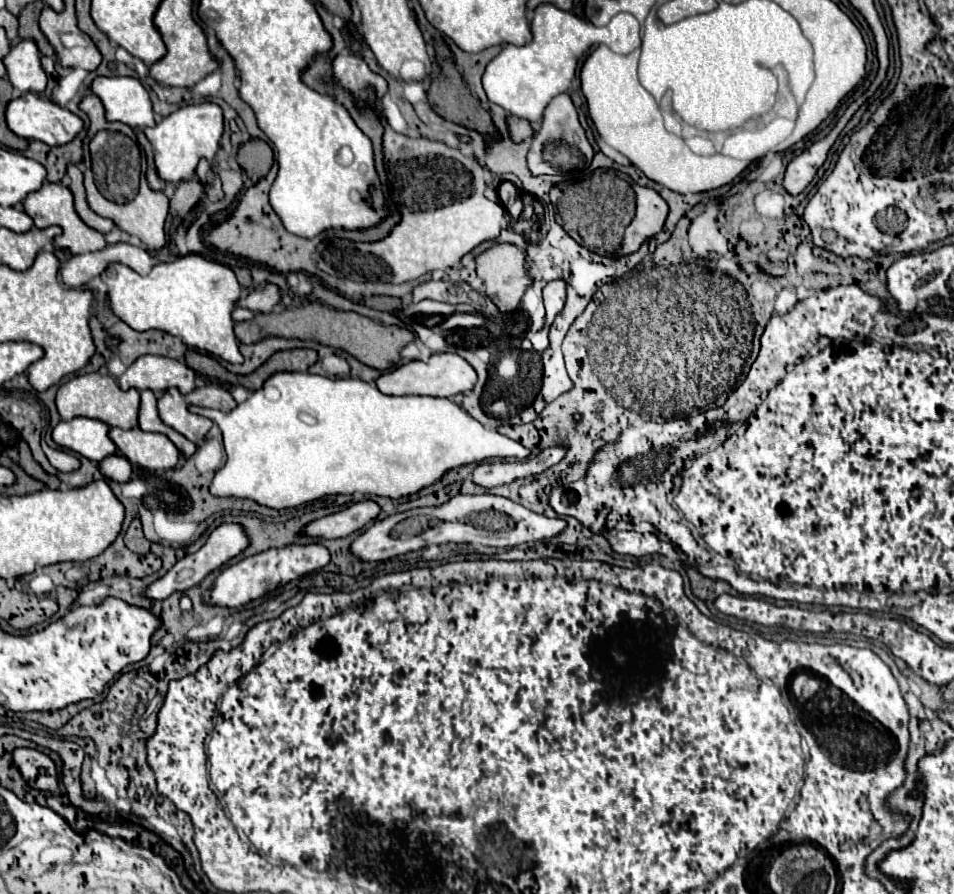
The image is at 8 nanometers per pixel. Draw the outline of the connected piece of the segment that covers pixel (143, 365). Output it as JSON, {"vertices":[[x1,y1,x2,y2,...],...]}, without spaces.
{"vertices":[[143,355,119,377,119,387,133,387,139,391,151,389,155,393,165,391,169,387,177,387,181,393,191,393,195,389,193,379,195,371,181,361,157,355]]}

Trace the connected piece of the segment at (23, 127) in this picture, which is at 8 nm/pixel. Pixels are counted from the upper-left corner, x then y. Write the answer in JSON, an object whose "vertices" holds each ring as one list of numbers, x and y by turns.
{"vertices":[[25,93,7,105,7,125,15,135,25,139,39,139,47,145,65,145,83,129,83,121,77,115,35,93]]}

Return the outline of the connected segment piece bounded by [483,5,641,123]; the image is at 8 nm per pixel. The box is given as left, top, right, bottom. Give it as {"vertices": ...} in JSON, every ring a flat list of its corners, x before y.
{"vertices":[[539,5,531,21,533,41,517,47,507,45,493,57,483,73,483,89,491,103,501,105,507,113,523,117,527,121,541,121,547,103,569,89,573,81,573,71,581,55,585,55,593,45,607,45,611,51,629,55,641,47,641,27,631,13,617,13,609,27,595,27,589,21,575,17,555,5]]}

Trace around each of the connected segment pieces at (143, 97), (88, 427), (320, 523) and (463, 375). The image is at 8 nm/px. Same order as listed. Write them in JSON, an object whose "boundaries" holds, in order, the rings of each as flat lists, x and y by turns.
{"boundaries":[[[95,77,91,91,103,101,107,121,121,121,133,129,155,125,149,93,139,79]],[[75,417,71,421,59,421,53,429,53,441,65,449,71,449,85,459,101,461,117,451,115,443,107,437,109,425,103,421]],[[361,501,357,505,351,505,339,513,315,519,307,523,301,529,301,535,305,537,319,537,319,539,337,539,347,537,361,527,365,527,371,519,375,519,379,513,379,505,373,501]],[[435,353,429,361,411,361,395,371,383,373,375,385,385,395,431,395,431,397,451,397,457,393,471,391,477,381,475,369,457,353]]]}

